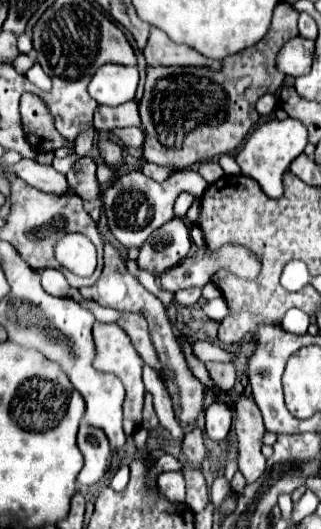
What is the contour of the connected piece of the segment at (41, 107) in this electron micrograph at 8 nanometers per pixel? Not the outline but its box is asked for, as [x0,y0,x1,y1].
[20,93,70,151]

